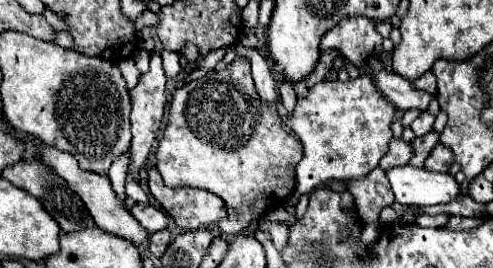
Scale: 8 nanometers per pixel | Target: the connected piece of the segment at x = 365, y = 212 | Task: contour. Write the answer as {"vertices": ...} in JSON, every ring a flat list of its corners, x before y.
{"vertices":[[375,168,365,178,347,182,347,190,355,198,355,206,363,222,379,222,379,212,395,202,393,190,381,168]]}

